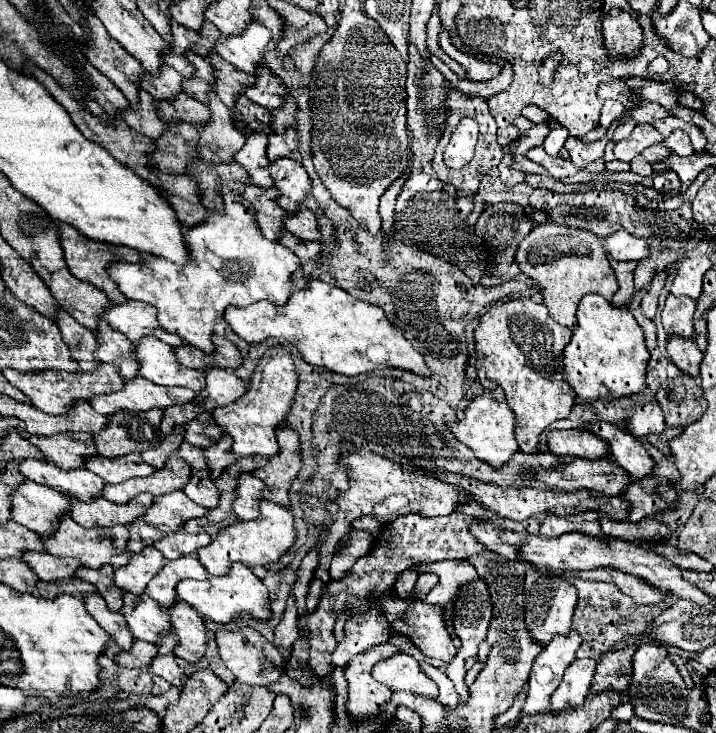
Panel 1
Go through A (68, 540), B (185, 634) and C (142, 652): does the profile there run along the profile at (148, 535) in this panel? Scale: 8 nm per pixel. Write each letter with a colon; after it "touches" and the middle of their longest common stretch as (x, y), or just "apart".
A: touches (129, 539)
B: apart
C: apart

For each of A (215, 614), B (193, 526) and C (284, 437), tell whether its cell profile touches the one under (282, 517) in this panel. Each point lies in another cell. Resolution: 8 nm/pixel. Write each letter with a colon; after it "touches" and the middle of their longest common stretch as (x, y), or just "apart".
A: touches (229, 569)
B: touches (226, 527)
C: touches (276, 503)

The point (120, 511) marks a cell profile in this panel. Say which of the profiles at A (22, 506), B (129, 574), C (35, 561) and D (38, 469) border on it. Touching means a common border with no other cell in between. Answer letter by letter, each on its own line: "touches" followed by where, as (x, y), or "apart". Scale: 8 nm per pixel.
A: touches (70, 506)
B: apart
C: apart
D: touches (85, 501)

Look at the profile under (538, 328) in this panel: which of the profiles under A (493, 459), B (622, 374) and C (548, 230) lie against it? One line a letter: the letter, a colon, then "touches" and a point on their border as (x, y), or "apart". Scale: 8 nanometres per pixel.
A: touches (511, 411)
B: touches (563, 367)
C: touches (557, 321)

